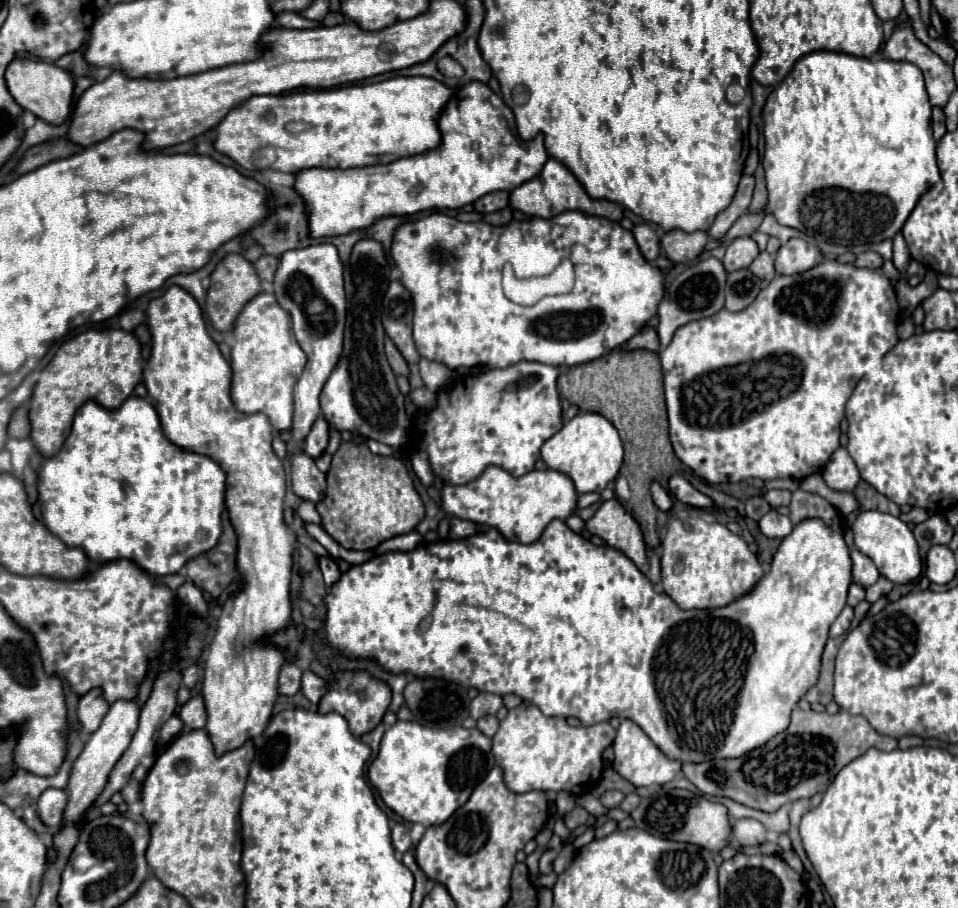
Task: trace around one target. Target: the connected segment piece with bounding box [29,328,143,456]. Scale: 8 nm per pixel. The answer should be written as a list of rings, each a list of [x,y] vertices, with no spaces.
[[[89,328],[61,344],[53,360],[39,372],[37,386],[33,390],[33,400],[29,402],[31,418],[31,438],[43,456],[53,456],[59,452],[73,416],[81,404],[95,400],[101,406],[113,410],[119,408],[141,382],[143,358],[141,344],[135,334],[125,330],[95,330]]]

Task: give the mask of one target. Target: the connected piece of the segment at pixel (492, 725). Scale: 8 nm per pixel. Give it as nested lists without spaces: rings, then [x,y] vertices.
[[[483,716],[481,720],[477,720],[477,728],[485,734],[485,736],[493,736],[499,728],[499,720],[497,716]]]

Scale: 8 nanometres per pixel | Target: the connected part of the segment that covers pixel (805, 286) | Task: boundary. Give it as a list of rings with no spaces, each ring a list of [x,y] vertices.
[[[823,260],[815,268],[793,274],[793,276],[775,276],[767,288],[763,288],[749,304],[749,308],[741,312],[729,312],[721,308],[717,314],[693,320],[681,326],[671,344],[659,350],[661,366],[663,366],[663,385],[667,414],[669,414],[669,436],[673,450],[681,462],[685,462],[697,476],[707,480],[709,484],[725,484],[725,482],[741,482],[745,478],[795,478],[803,480],[809,474],[817,474],[827,464],[829,456],[839,448],[839,422],[845,416],[845,402],[853,394],[857,382],[865,376],[865,372],[879,364],[885,352],[889,352],[897,344],[897,318],[895,318],[895,288],[891,280],[881,270],[857,268],[853,264],[841,264],[837,260]]]

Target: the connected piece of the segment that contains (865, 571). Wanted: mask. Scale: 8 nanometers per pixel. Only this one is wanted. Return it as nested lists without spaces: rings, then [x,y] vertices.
[[[853,548],[851,560],[853,560],[853,582],[855,584],[861,584],[863,588],[867,588],[877,582],[879,572],[877,572],[873,560],[869,560],[869,556],[865,556],[857,548]]]

